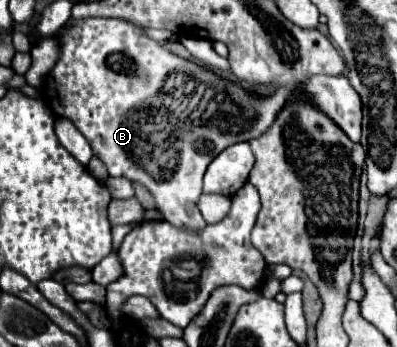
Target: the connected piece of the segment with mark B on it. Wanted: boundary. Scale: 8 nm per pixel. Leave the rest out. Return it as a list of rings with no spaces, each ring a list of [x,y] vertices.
[[[71,20],[67,22],[67,28],[55,32],[55,38],[59,42],[59,58],[41,86],[41,100],[55,116],[67,118],[75,124],[91,144],[93,154],[105,164],[109,176],[123,176],[147,186],[155,198],[155,210],[173,226],[191,230],[207,226],[197,208],[197,200],[201,196],[203,174],[209,162],[227,146],[249,142],[265,134],[273,118],[281,112],[281,106],[297,96],[313,102],[353,142],[359,142],[361,138],[361,98],[349,84],[347,76],[317,76],[305,82],[305,86],[293,86],[293,90],[281,86],[281,90],[261,96],[255,90],[245,90],[239,82],[221,78],[221,74],[213,74],[213,70],[171,54],[163,44],[151,40],[143,26],[127,20]]]

